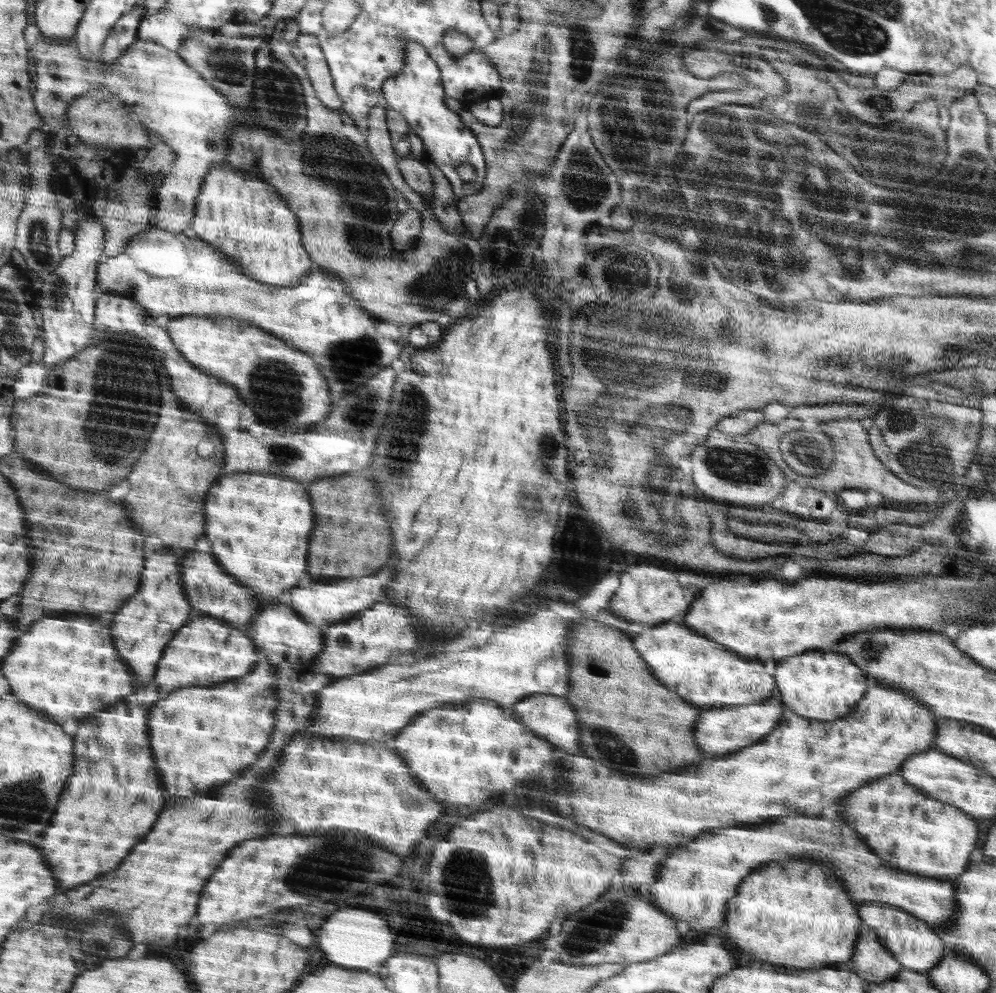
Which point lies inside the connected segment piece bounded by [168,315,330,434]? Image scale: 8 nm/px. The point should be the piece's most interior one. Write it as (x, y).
(280, 383)

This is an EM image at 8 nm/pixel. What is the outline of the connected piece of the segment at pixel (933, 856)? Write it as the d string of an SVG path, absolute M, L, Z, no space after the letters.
M897 773L867 783L838 804L842 820L866 839L874 854L912 875L938 880L961 875L980 842L980 830L972 816L920 792Z

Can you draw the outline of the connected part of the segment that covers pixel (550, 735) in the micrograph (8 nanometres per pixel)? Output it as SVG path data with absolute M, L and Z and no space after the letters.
M530 695L512 706L511 712L538 737L550 740L550 744L562 746L566 752L578 748L577 713L565 697Z

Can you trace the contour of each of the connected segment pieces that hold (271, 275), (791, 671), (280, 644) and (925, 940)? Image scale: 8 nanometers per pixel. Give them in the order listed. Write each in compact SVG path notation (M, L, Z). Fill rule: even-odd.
M231 163L225 164L225 166L215 166L207 176L205 188L202 189L202 194L199 196L198 218L195 218L194 228L206 242L225 252L233 262L243 266L245 273L250 278L262 284L289 288L289 286L298 284L299 280L310 272L312 262L302 246L296 215L282 200L276 188L257 176L234 168Z
M810 650L808 654L786 657L774 670L778 698L794 714L815 720L845 720L854 713L858 702L866 692L865 671L856 663L850 662L844 654L832 654L829 650ZM830 652L830 654L820 654Z
M276 602L262 608L261 613L254 617L253 624L246 633L248 632L260 657L267 658L276 665L284 662L310 666L315 656L321 653L324 642L322 627L309 624L287 604Z
M864 901L858 904L857 909L862 923L876 931L879 940L884 944L883 947L893 954L904 969L924 973L934 968L944 956L947 956L945 943L936 931L916 915L904 911L903 908L883 902Z

